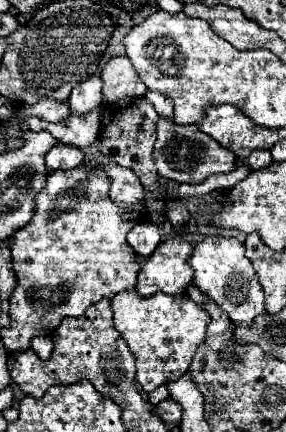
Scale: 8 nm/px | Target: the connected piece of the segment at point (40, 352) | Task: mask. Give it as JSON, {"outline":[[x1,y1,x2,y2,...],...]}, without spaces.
{"outline":[[40,336,40,338,34,338,30,348,36,352,36,356,40,356,40,360,48,360,52,356,52,348,54,348,54,342,48,338,48,336]]}

